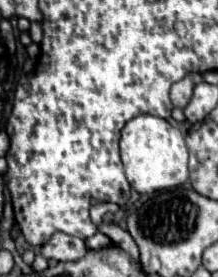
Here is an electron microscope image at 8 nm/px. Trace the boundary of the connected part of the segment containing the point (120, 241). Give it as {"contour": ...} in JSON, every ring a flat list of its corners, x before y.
{"contour":[[101,223,99,227,99,233,103,233,103,235,107,235,117,247,121,247,123,251,127,251,129,255,131,255,131,259,139,259,139,251,137,251,137,245,135,245,135,241,133,241,133,237,127,233,127,231,123,231,121,227,117,227,115,223]]}

